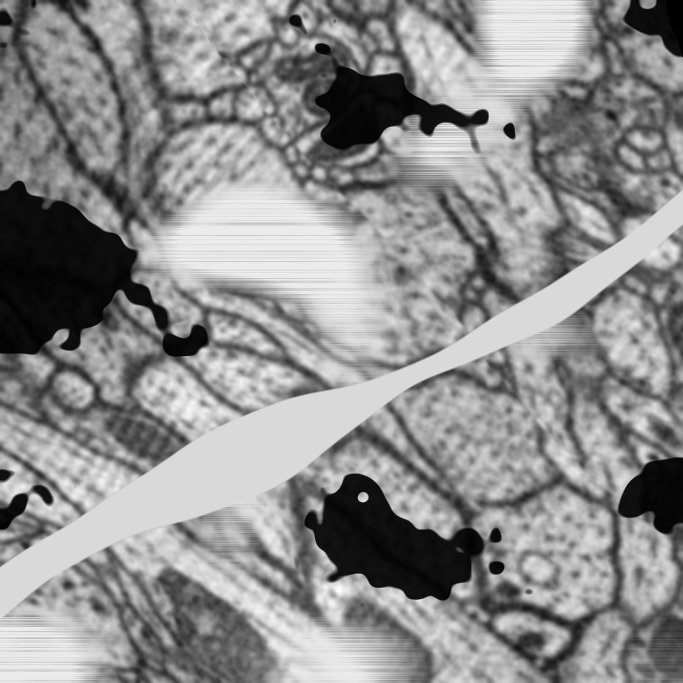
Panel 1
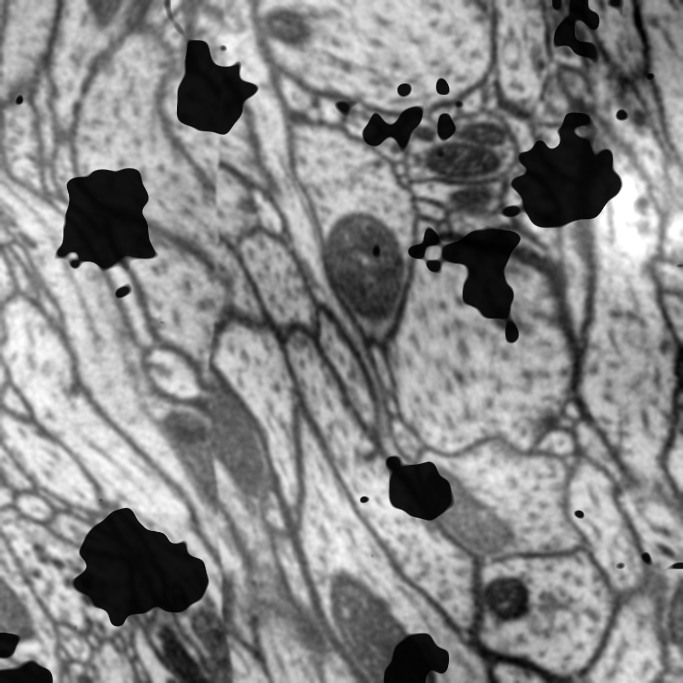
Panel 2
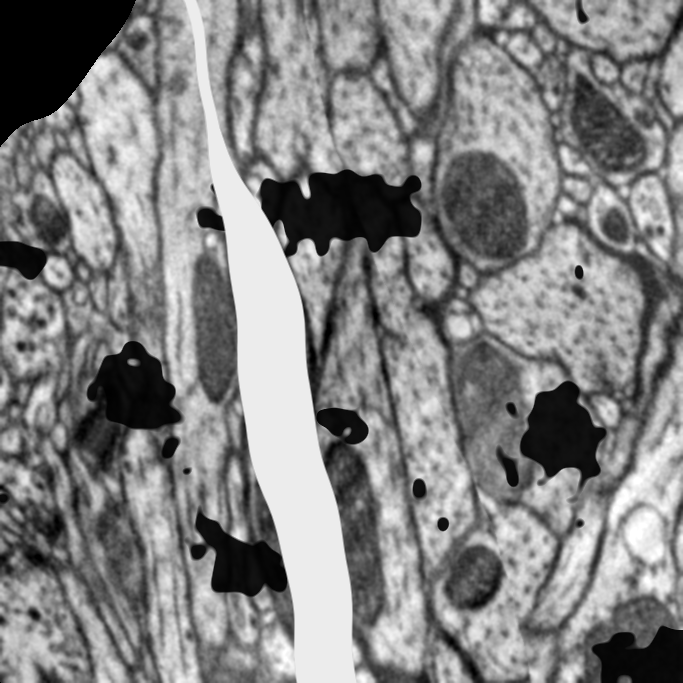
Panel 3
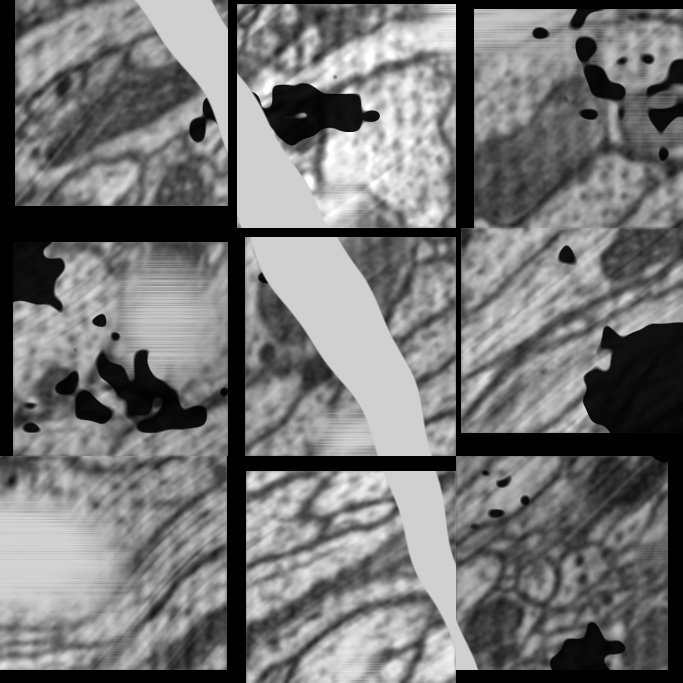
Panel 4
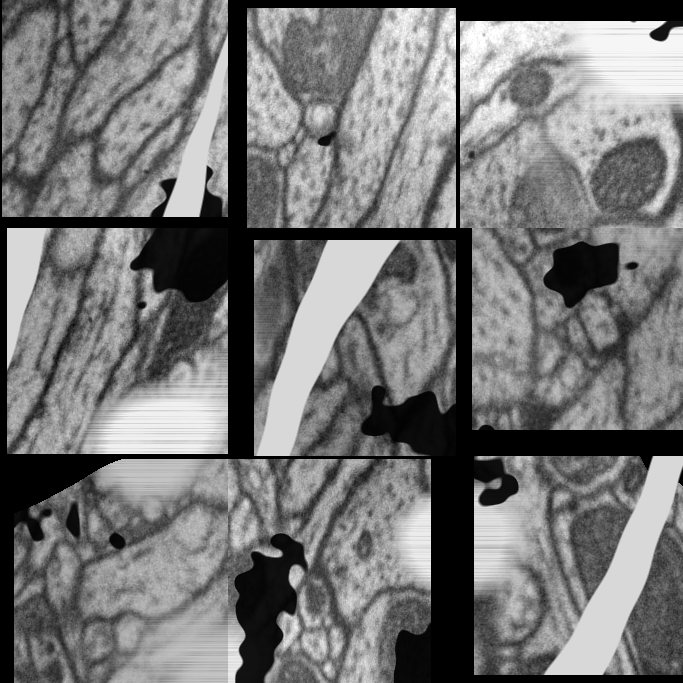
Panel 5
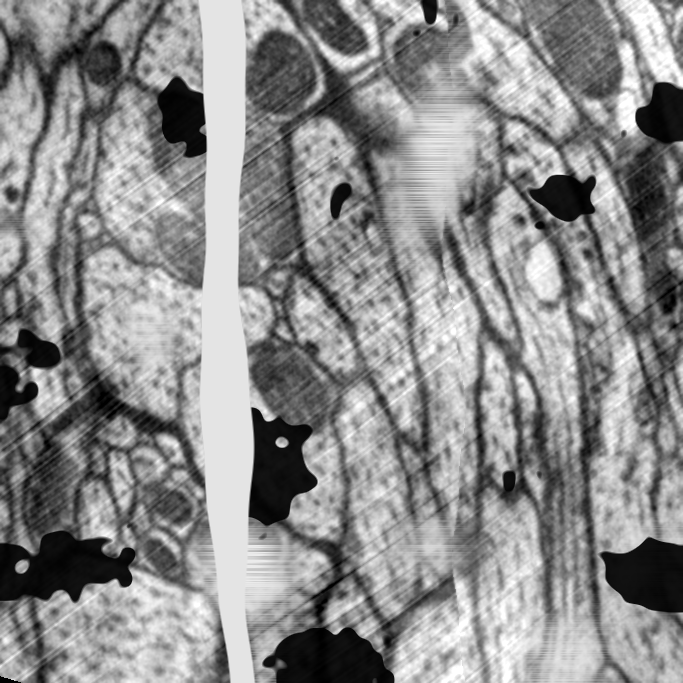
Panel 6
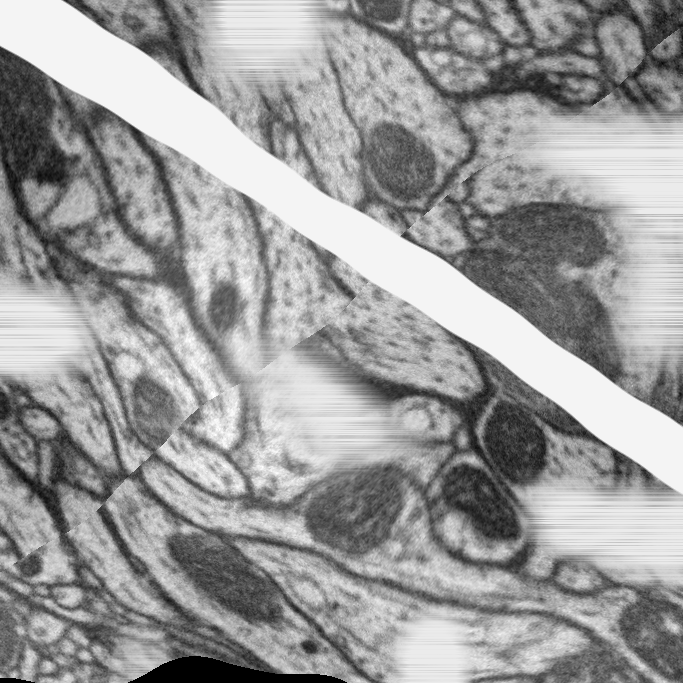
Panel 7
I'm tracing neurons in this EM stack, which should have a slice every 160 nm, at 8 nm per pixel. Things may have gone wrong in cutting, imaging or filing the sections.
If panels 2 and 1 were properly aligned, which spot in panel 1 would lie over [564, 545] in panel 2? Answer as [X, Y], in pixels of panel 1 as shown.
[548, 490]

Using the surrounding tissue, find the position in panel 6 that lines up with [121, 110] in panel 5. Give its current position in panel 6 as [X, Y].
[477, 402]

